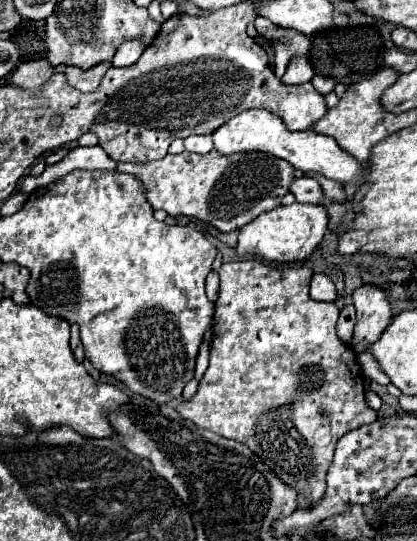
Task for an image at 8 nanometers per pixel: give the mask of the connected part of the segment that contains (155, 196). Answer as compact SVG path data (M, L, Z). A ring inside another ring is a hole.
M218 150L208 154L182 152L180 156L168 154L145 164L118 162L117 171L134 174L142 182L146 200L154 210L164 210L170 216L194 216L212 222L222 232L238 230L252 222L260 212L280 206L282 196L294 180L292 164L260 152L230 156L222 156Z

